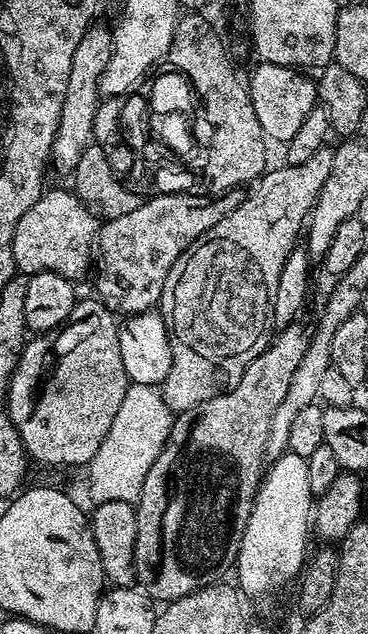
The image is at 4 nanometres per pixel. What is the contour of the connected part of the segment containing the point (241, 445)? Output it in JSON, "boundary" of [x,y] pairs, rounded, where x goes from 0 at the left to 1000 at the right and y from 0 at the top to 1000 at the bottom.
{"boundary":[[[802,506],[772,516],[761,522],[766,527],[671,574],[649,606],[538,640],[489,648],[473,658],[470,680],[459,683],[443,713],[432,713],[410,735],[410,744],[399,744],[389,776],[367,793],[378,839],[367,845],[361,902],[380,929],[418,951],[457,953],[486,946],[541,927],[603,916],[620,907],[611,904],[636,897],[660,839],[682,814],[688,784],[726,735],[720,715],[736,662],[758,637],[769,637],[780,612],[791,612],[802,584],[823,574],[823,562],[834,562],[845,521],[818,513],[815,506]]]}

